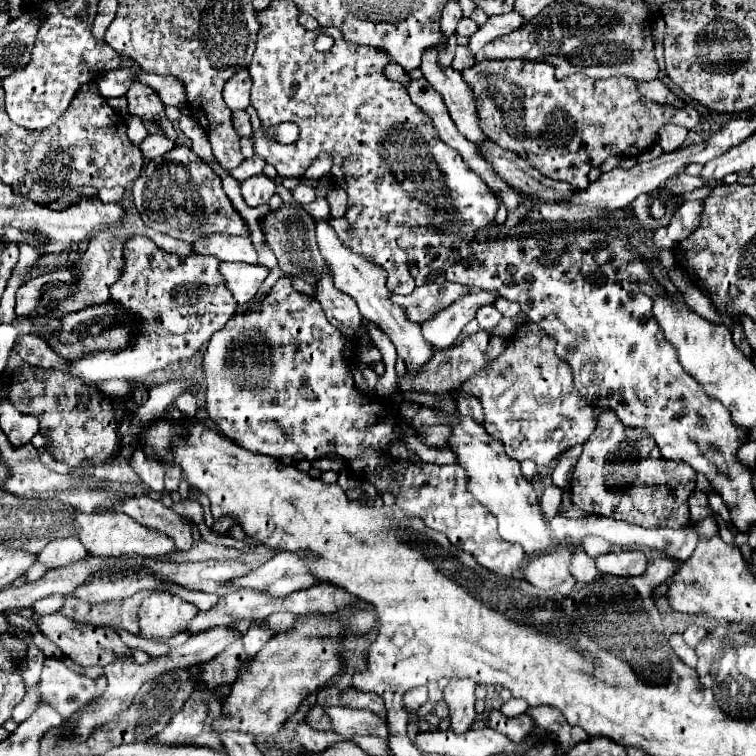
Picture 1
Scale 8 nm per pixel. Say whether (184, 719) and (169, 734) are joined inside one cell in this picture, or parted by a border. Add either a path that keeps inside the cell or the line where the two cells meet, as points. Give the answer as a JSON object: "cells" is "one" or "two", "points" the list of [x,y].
{"cells":"one","points":[[176,728]]}

